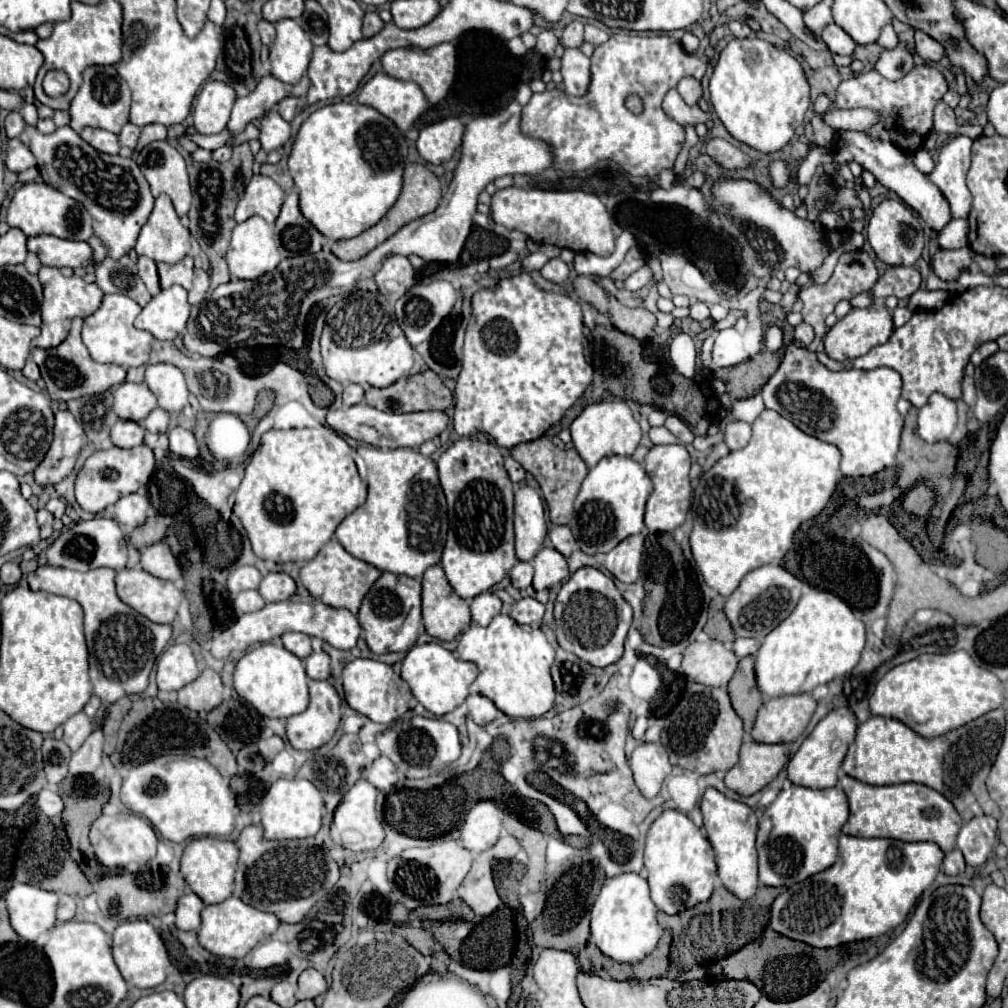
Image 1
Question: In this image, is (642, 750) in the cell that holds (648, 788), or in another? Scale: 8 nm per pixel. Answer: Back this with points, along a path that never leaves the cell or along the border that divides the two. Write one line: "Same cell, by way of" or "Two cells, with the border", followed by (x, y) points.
Same cell, by way of (646, 769)

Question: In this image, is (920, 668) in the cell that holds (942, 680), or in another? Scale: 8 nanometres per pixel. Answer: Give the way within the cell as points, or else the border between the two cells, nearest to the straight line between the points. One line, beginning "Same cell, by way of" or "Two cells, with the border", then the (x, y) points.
Same cell, by way of (927, 685)

